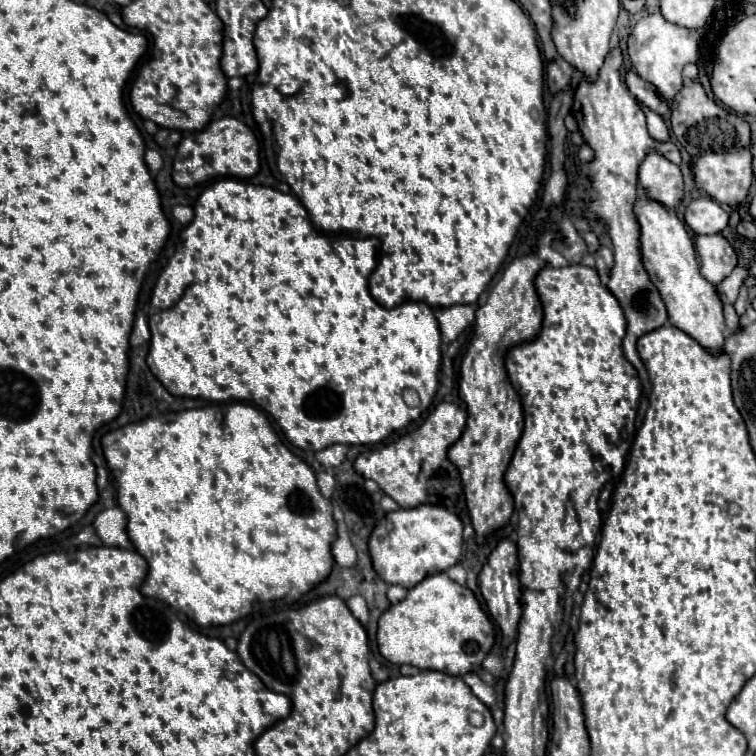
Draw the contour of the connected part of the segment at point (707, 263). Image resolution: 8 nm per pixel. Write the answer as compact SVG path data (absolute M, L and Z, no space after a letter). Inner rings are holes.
M723 234L699 236L695 250L701 264L701 276L711 284L719 284L737 266L737 252Z

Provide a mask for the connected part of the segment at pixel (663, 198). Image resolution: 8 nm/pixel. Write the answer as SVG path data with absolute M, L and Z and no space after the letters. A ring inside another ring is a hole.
M657 152L647 154L639 168L639 186L645 188L645 194L673 210L683 200L683 174L681 168Z

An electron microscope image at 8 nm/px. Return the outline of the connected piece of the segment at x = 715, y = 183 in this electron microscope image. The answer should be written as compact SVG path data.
M741 150L741 152L733 152L733 154L699 154L697 160L689 160L689 170L693 174L693 182L697 186L697 190L701 190L701 194L715 198L717 202L725 202L729 206L739 204L747 198L749 186L753 182L753 172L751 172L751 152L749 150Z

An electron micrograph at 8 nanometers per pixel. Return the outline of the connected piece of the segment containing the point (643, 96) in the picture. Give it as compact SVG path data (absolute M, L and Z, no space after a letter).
M627 70L627 72L625 72L625 82L627 82L627 88L631 90L631 94L633 94L635 98L639 98L645 106L649 106L651 110L655 110L655 112L661 114L661 116L669 112L669 104L667 104L665 100L661 100L661 98L655 94L653 86L647 84L647 82L643 82L633 70Z

